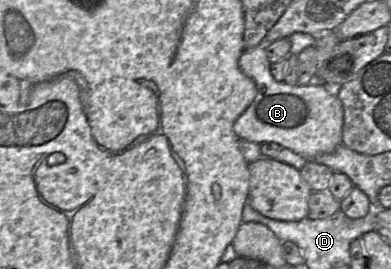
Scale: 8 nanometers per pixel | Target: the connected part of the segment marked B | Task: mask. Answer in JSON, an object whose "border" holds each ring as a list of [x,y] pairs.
{"border":[[[268,40],[252,48],[246,48],[239,58],[239,67],[257,85],[257,95],[249,107],[236,119],[233,129],[239,139],[256,143],[276,142],[308,160],[333,152],[342,144],[344,107],[336,94],[336,88],[322,82],[290,85],[278,81],[271,72],[271,62],[266,54]]]}

